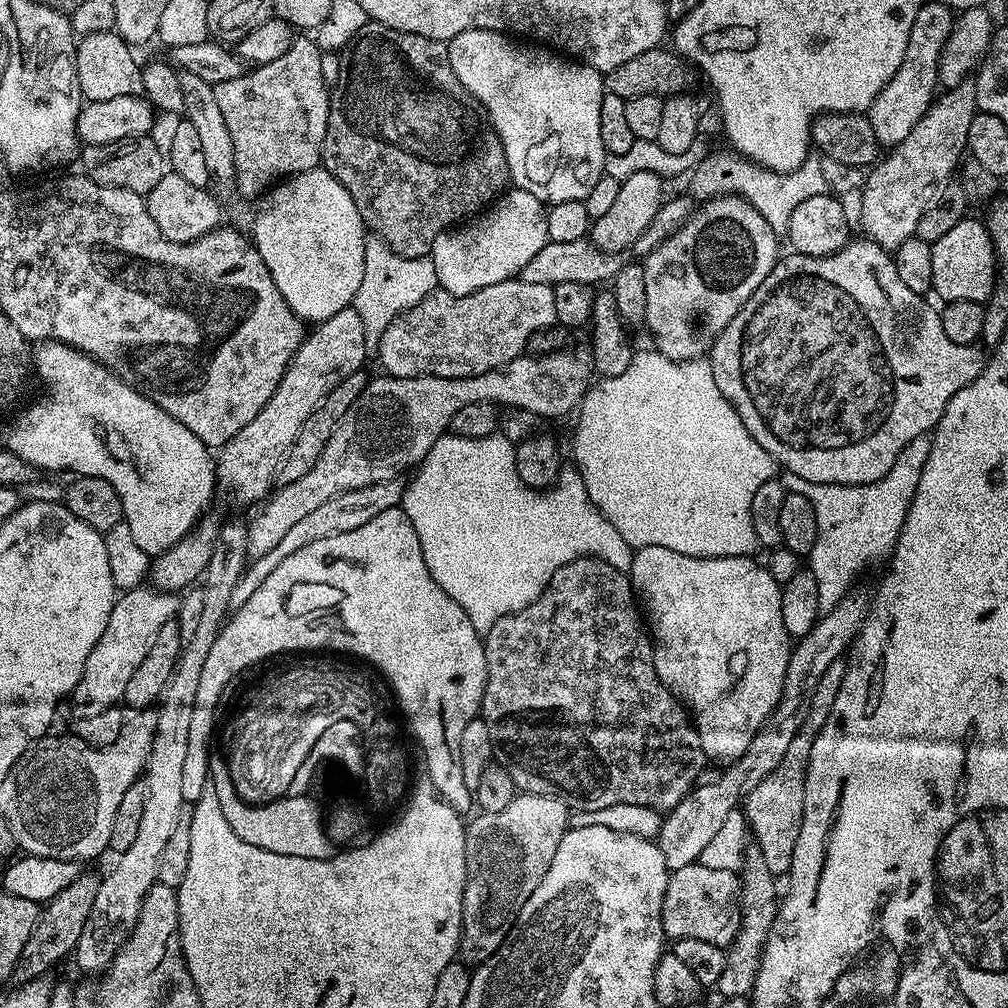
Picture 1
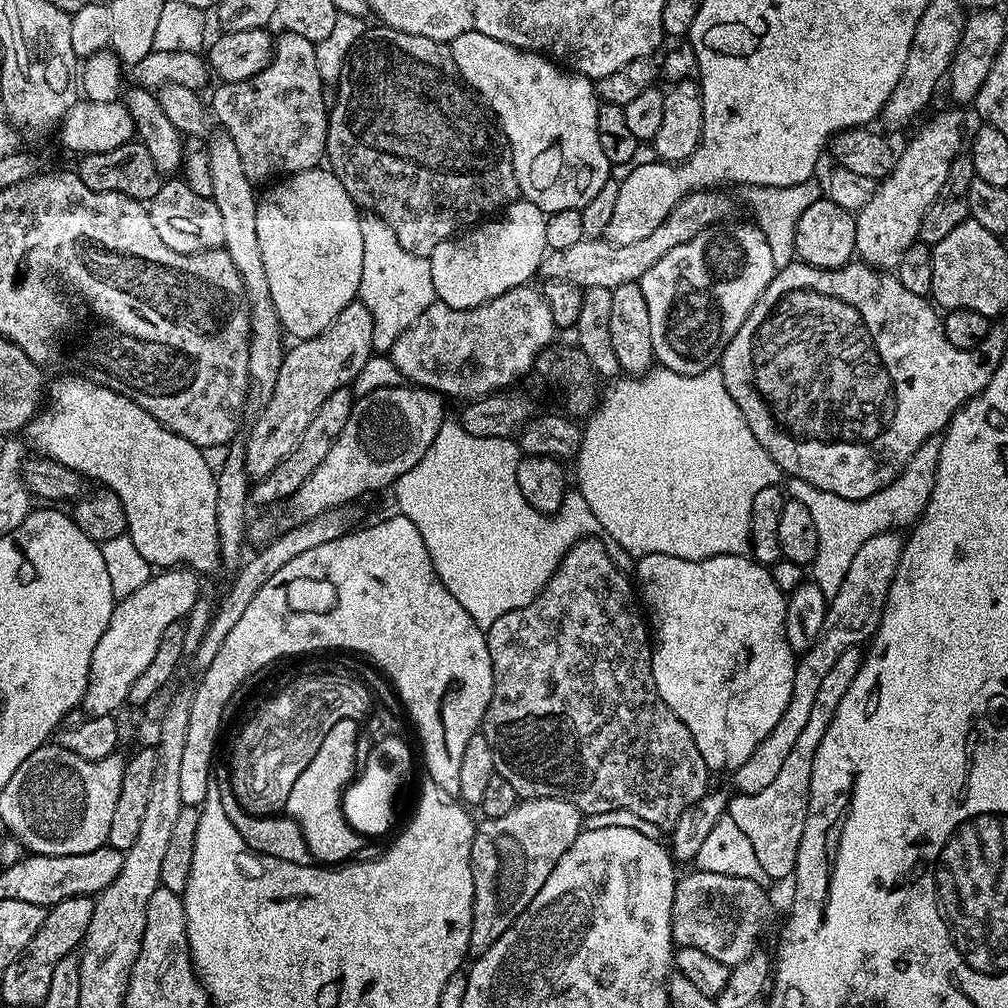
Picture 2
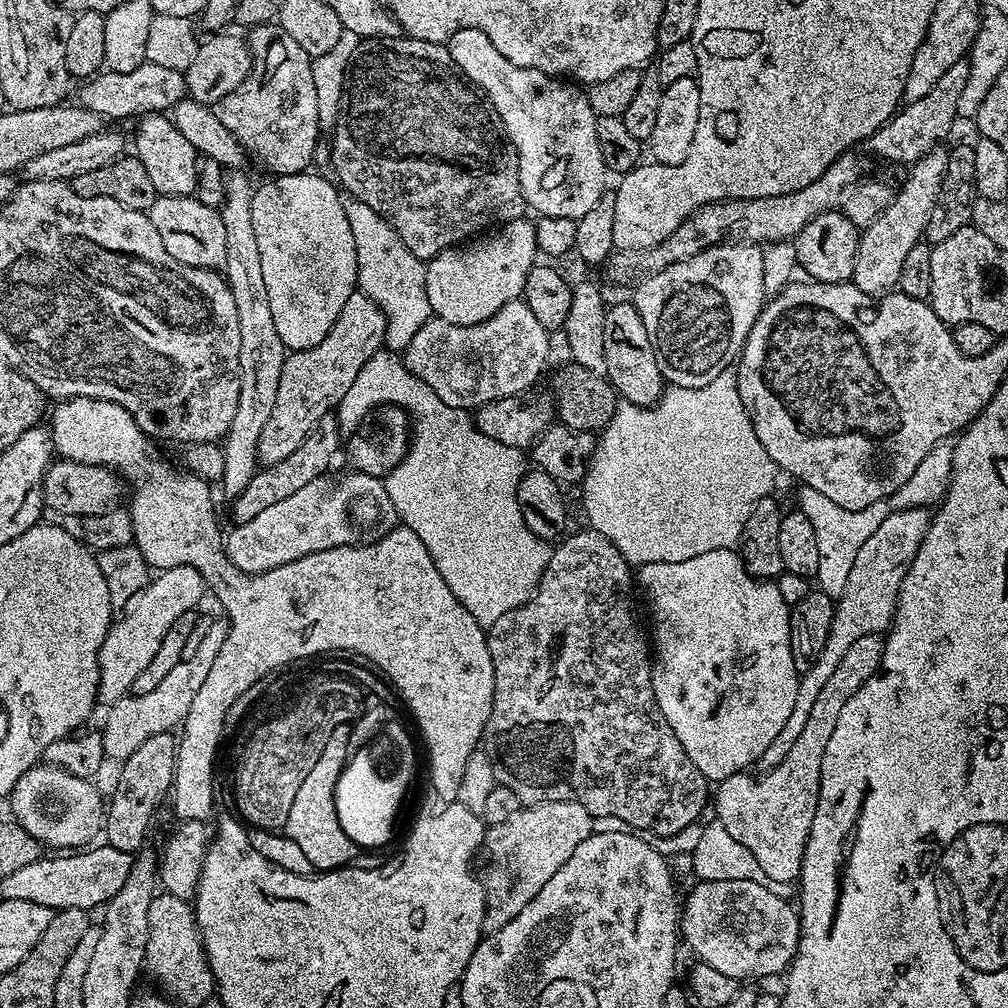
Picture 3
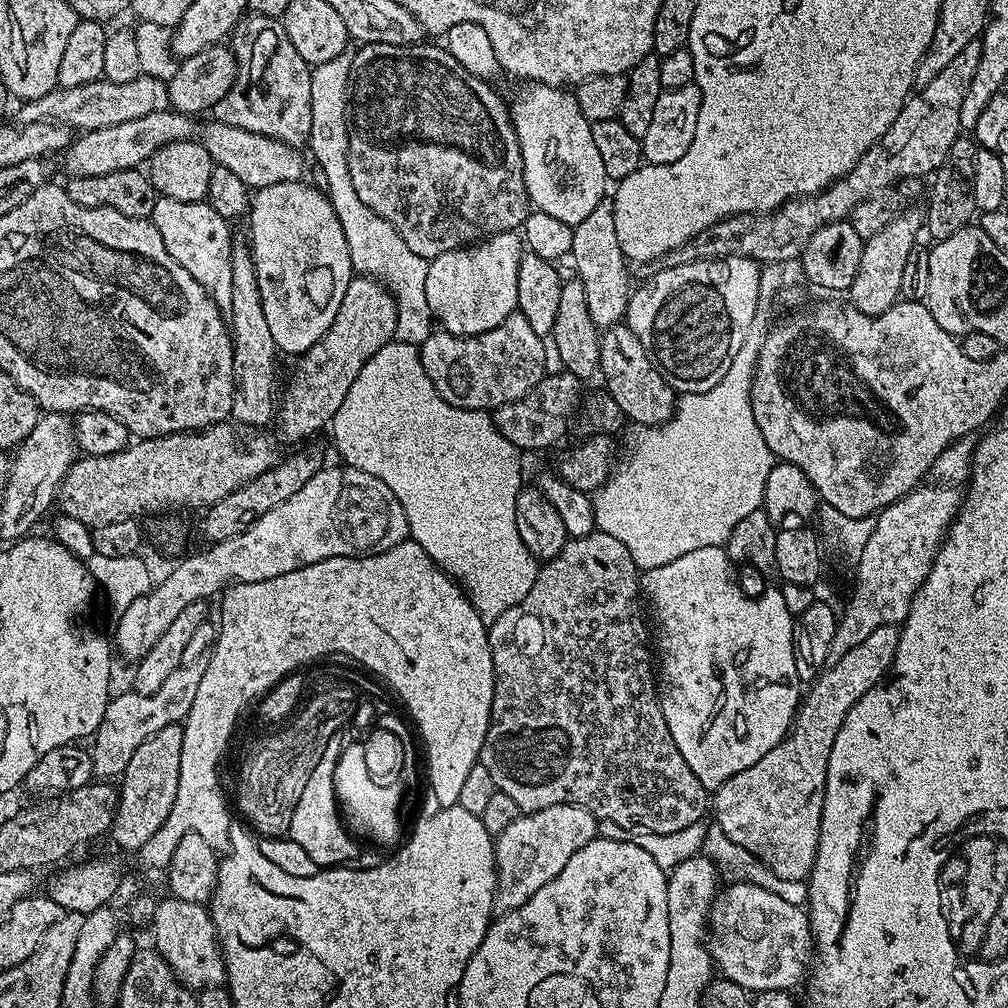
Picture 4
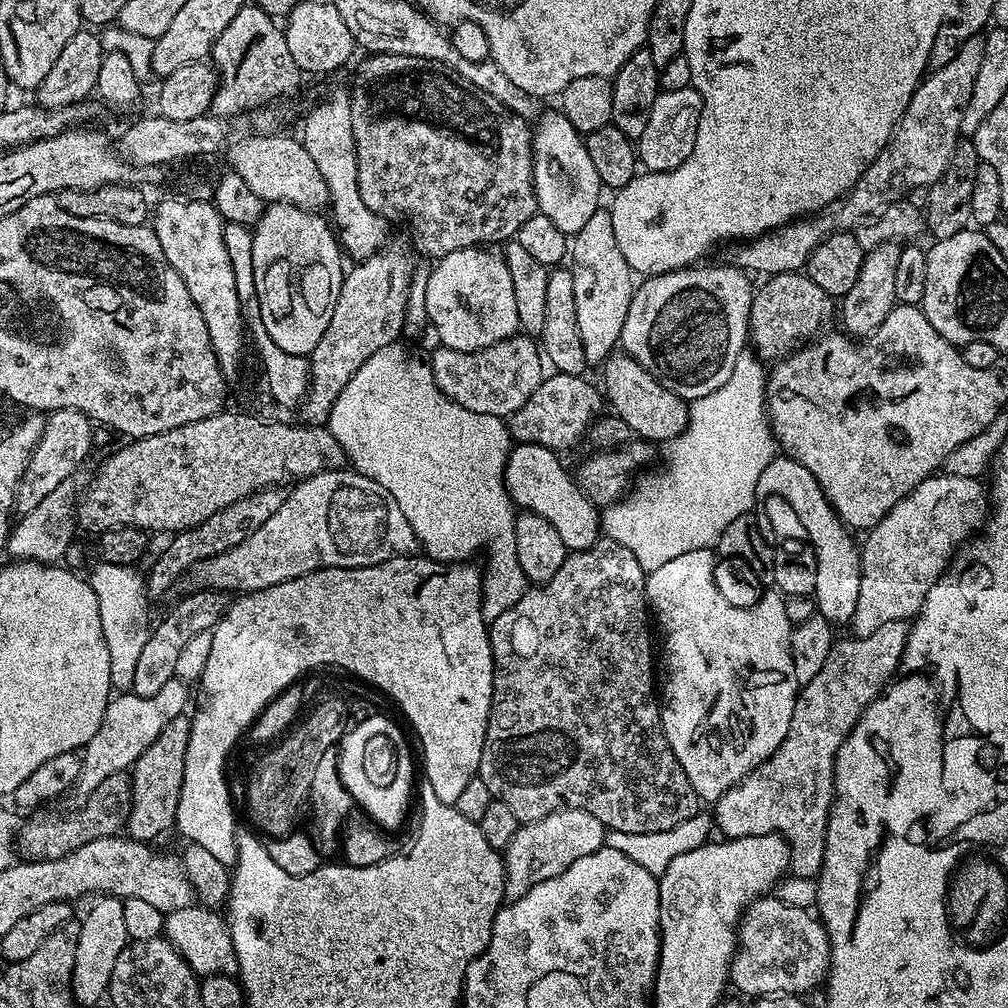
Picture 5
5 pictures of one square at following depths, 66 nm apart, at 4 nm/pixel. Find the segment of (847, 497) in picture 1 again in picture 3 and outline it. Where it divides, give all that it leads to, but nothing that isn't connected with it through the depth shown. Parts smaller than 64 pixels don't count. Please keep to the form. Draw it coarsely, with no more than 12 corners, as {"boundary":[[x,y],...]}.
{"boundary":[[955,443],[930,446],[884,500],[846,510],[801,487],[814,525],[814,584],[833,598],[862,542],[892,512],[936,506],[952,481]]}

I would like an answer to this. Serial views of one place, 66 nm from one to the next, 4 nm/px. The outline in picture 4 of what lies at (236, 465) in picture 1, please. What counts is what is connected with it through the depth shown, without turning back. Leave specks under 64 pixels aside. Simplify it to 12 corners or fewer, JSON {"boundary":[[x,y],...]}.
{"boundary":[[353,275],[330,330],[279,397],[282,439],[331,425],[393,343],[396,303]]}

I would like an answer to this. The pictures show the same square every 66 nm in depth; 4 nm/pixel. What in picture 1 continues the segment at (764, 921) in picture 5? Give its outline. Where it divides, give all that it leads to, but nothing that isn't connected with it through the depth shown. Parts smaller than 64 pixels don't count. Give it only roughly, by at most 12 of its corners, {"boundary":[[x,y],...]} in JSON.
{"boundary":[[675,869],[662,902],[669,941],[727,949],[740,930],[739,875]]}

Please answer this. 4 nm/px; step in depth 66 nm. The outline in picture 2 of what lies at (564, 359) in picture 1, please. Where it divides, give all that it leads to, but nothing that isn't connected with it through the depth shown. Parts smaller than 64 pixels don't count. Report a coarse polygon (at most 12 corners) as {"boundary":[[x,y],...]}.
{"boundary":[[375,388],[287,501],[298,522],[391,489],[446,423],[445,397]]}

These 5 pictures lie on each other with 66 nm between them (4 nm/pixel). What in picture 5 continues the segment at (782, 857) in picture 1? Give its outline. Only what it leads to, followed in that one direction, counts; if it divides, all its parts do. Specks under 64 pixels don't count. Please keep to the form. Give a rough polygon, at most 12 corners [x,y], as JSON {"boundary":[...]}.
{"boundary":[[909,621],[837,639],[779,750],[714,801],[819,877],[836,755],[892,683]]}

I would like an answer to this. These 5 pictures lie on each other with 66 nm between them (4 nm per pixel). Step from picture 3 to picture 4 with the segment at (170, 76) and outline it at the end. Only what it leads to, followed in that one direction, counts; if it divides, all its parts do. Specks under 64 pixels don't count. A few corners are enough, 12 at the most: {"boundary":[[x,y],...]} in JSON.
{"boundary":[[147,74],[101,78],[21,103],[20,124],[50,120],[89,132],[169,107]]}

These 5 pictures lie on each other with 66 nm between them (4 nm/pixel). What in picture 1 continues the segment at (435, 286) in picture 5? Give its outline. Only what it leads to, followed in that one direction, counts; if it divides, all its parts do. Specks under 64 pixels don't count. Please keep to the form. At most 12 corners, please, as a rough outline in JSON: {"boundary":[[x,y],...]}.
{"boundary":[[505,191],[438,234],[437,285],[455,296],[519,277],[548,244],[545,205]]}

